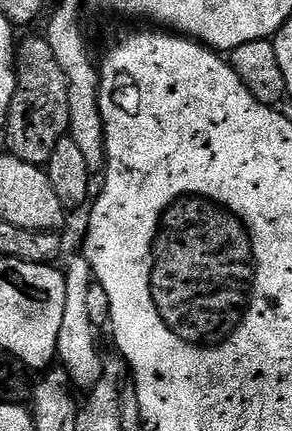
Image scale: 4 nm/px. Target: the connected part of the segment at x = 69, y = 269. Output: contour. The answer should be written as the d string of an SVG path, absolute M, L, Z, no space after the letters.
M81 255L63 265L63 272L67 283L67 299L63 306L63 324L59 326L56 360L78 390L88 391L101 377L101 353L97 350L99 329L91 323L87 312L87 291L95 284L95 270L90 267L88 256Z

